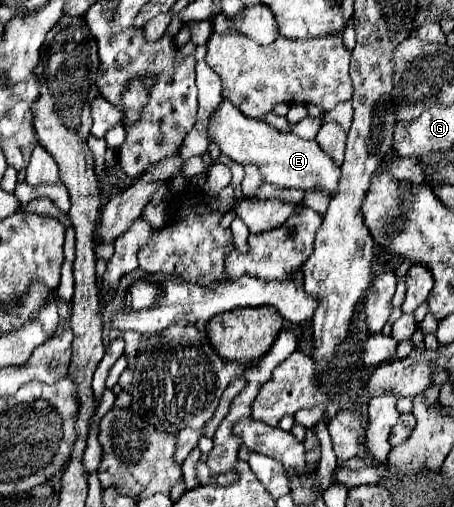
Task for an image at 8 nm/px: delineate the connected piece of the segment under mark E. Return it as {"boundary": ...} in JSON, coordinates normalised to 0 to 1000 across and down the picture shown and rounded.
{"boundary":[[[493,197],[480,217],[471,217],[458,264],[471,268],[489,304],[507,308],[524,323],[564,323],[581,347],[581,359],[604,363],[612,371],[665,371],[665,375],[722,375],[740,379],[749,359],[749,331],[731,323],[727,308],[705,296],[696,276],[670,276],[652,264],[626,264],[608,252],[590,249],[577,237],[559,237],[537,229],[524,213],[515,213],[502,197]]]}

